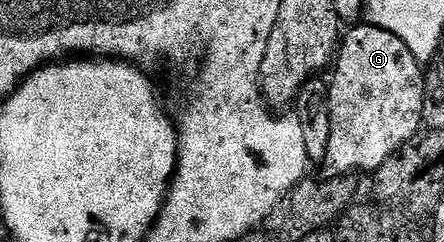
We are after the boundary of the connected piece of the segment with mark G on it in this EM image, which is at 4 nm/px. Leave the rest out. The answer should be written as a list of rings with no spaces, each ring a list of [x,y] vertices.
[[[367,24],[343,35],[334,59],[335,70],[336,75],[327,87],[330,144],[322,169],[333,178],[353,176],[359,170],[375,172],[415,134],[421,133],[425,71],[414,52],[410,52],[394,32]]]

